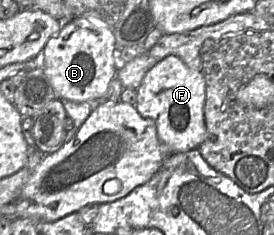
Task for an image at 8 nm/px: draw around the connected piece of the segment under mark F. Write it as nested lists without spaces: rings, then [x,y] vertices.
[[[169,55],[147,71],[136,91],[135,108],[142,117],[155,121],[158,137],[167,151],[170,153],[187,152],[197,149],[204,141],[206,137],[204,122],[205,79],[201,71],[191,69],[179,57]]]

